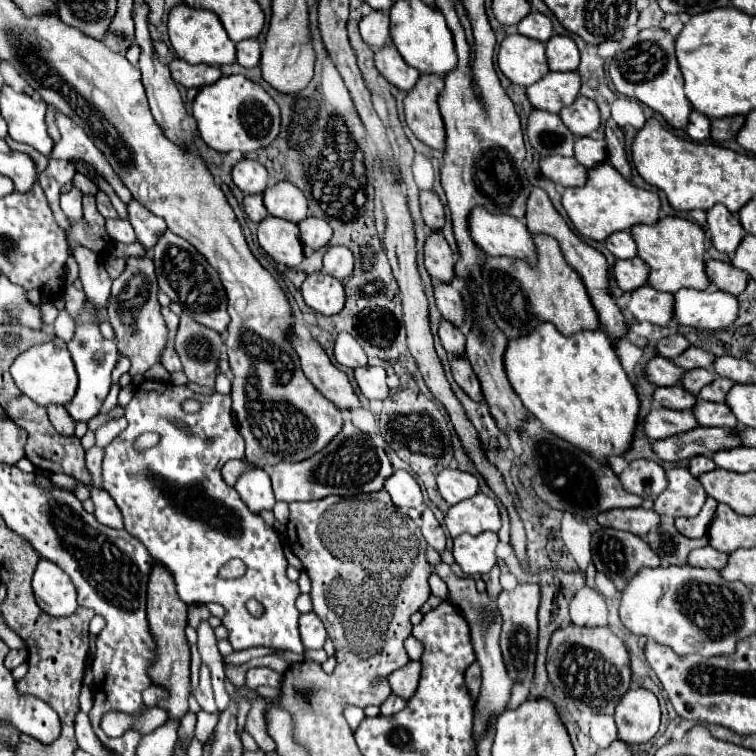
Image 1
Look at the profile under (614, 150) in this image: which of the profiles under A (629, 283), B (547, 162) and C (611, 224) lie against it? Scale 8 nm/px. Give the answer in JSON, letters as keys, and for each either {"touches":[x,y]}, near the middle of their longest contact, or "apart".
{"A":"apart","B":"apart","C":{"touches":[617,170]}}

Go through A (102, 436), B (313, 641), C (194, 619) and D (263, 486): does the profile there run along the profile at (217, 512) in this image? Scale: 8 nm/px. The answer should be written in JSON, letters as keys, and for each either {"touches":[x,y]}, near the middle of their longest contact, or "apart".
{"A":{"touches":[117,434]},"B":{"touches":[299,633]},"C":{"touches":[197,603]},"D":{"touches":[245,503]}}

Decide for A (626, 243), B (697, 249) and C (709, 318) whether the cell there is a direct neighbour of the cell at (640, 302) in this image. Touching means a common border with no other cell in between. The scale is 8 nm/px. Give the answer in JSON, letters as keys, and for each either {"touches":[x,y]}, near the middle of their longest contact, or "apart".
{"A":"apart","B":{"touches":[658,290]},"C":{"touches":[673,307]}}

